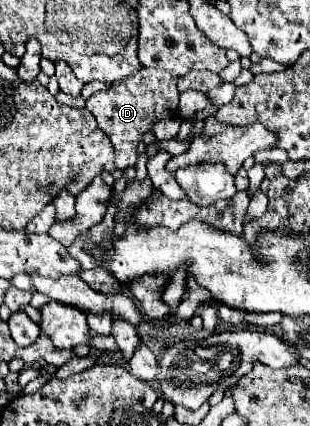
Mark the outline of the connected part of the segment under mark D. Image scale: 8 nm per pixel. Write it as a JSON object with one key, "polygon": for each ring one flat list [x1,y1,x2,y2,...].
{"polygon":[[142,68,138,74,128,76,120,84,112,84,108,90,96,92,86,100,86,108,94,114,98,128,108,134,116,150,116,166,128,168,136,164,136,148,142,136,148,132,150,124,158,118,178,116,178,88,176,76,170,72,160,72,154,68]]}

